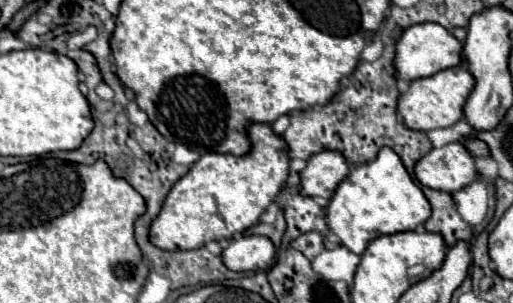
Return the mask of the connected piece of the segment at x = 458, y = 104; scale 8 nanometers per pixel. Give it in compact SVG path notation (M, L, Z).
M450 67L444 71L438 71L432 77L416 79L412 81L410 89L400 95L398 99L398 113L404 117L406 127L416 131L430 131L438 127L450 127L464 115L464 103L474 89L474 77L464 67Z

